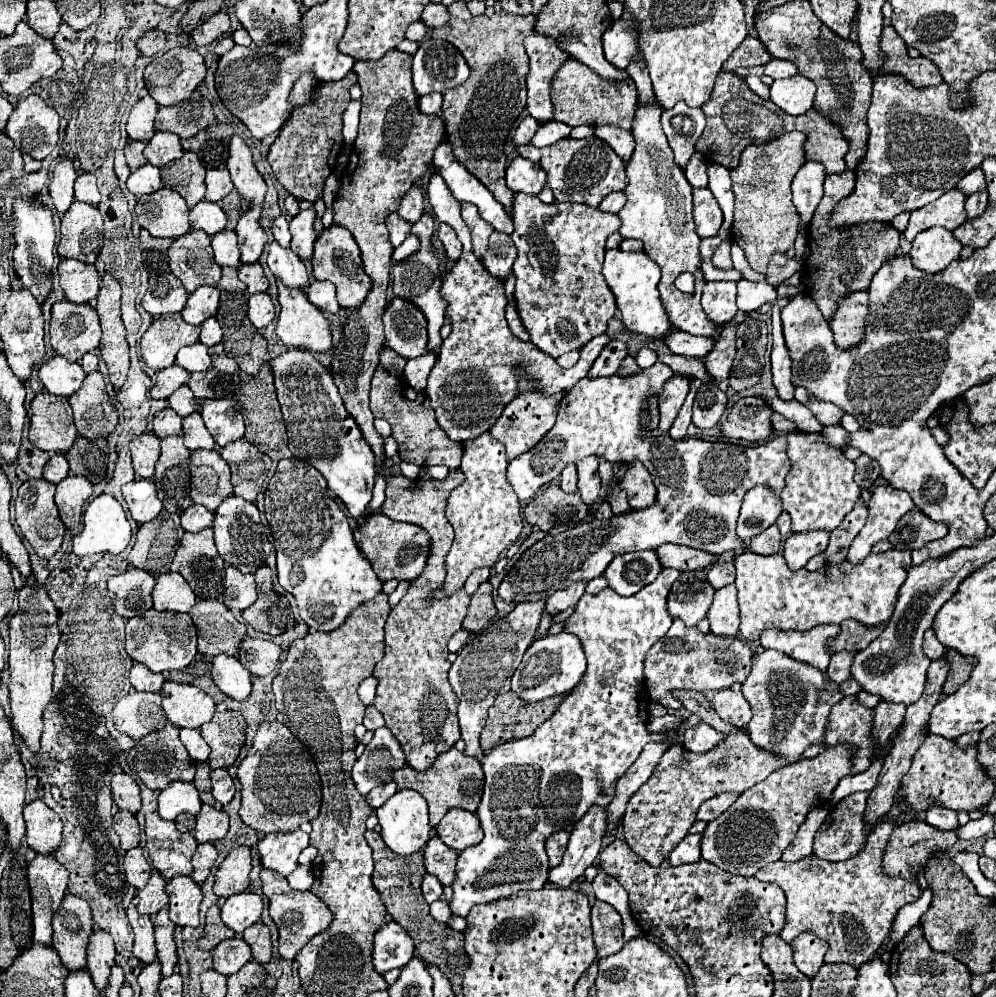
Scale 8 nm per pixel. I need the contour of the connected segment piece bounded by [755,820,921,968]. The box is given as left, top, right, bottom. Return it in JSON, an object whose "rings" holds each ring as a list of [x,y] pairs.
{"rings":[[[881,820],[879,832],[873,830],[869,834],[861,854],[845,862],[823,862],[817,856],[809,856],[791,864],[777,860],[763,866],[755,878],[781,886],[787,896],[787,920],[779,936],[783,940],[793,940],[801,932],[809,930],[829,942],[829,952],[825,954],[827,964],[845,962],[859,968],[869,962],[869,958],[873,958],[887,940],[897,910],[921,896],[917,882],[889,878],[883,874],[881,858],[893,830],[895,826],[891,822]]]}

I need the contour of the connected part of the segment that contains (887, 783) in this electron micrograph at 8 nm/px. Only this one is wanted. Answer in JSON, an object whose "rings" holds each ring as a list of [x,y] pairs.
{"rings":[[[939,658],[937,662],[931,662],[929,672],[927,672],[927,684],[925,684],[923,696],[921,696],[915,704],[907,706],[905,726],[903,726],[901,734],[897,736],[893,750],[891,750],[889,756],[885,758],[885,764],[883,764],[883,770],[881,770],[881,774],[879,774],[877,786],[869,792],[869,798],[867,798],[867,808],[865,808],[865,818],[863,818],[863,820],[865,820],[869,832],[871,832],[871,830],[875,828],[875,824],[877,824],[881,818],[885,818],[885,816],[889,814],[889,810],[891,810],[891,804],[893,804],[895,794],[897,794],[897,790],[899,790],[901,778],[907,774],[907,770],[909,770],[909,766],[911,766],[913,754],[917,752],[917,748],[919,748],[919,746],[923,744],[923,740],[925,740],[925,726],[927,726],[927,722],[929,722],[929,714],[931,714],[933,706],[935,706],[935,704],[939,702],[939,698],[941,698],[941,688],[943,688],[943,682],[945,682],[947,672],[949,672],[949,662],[947,662],[947,658]]]}

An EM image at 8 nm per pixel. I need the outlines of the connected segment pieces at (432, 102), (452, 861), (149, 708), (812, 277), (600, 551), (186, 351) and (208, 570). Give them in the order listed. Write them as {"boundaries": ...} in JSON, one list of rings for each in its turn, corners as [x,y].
{"boundaries":[[[[431,94],[431,96],[421,96],[419,98],[419,110],[423,114],[441,114],[441,94]]],[[[433,836],[427,842],[423,856],[425,856],[427,874],[437,876],[443,886],[451,886],[453,880],[455,880],[455,864],[457,864],[459,852],[445,846],[439,836]]],[[[131,690],[127,696],[115,702],[113,720],[115,728],[133,740],[139,740],[167,724],[165,712],[161,708],[161,696],[137,690]]],[[[845,170],[843,174],[831,174],[825,180],[825,194],[821,204],[815,210],[815,216],[807,230],[807,248],[809,254],[803,264],[803,278],[805,278],[805,292],[815,300],[819,310],[831,320],[833,312],[837,310],[837,302],[855,290],[867,290],[873,274],[881,268],[881,264],[897,254],[899,248],[899,232],[887,222],[869,220],[861,226],[847,226],[847,228],[831,228],[829,214],[835,210],[837,200],[847,198],[855,186],[855,172]]],[[[655,362],[651,368],[627,378],[583,378],[561,398],[557,422],[551,432],[527,454],[509,462],[507,478],[519,500],[531,500],[543,484],[553,482],[561,474],[565,464],[577,462],[585,456],[605,456],[611,463],[629,464],[635,458],[641,460],[645,468],[655,474],[657,498],[655,504],[645,510],[631,510],[613,516],[607,522],[591,520],[577,524],[575,528],[557,534],[557,544],[535,544],[525,552],[525,556],[521,556],[521,560],[515,562],[501,582],[499,596],[505,602],[549,598],[573,582],[589,582],[601,576],[617,554],[657,548],[667,542],[711,554],[745,550],[743,540],[735,534],[743,496],[753,488],[753,484],[771,486],[775,494],[781,494],[785,476],[791,468],[787,458],[787,440],[777,436],[761,446],[703,442],[695,438],[673,440],[669,434],[657,434],[655,438],[641,440],[641,434],[645,434],[639,422],[641,404],[643,400],[649,400],[653,392],[655,396],[649,402],[657,404],[657,396],[671,376],[673,370],[669,366]]],[[[195,342],[179,350],[177,364],[181,364],[187,372],[205,372],[211,366],[211,358],[207,354],[207,348],[201,342]]],[[[205,528],[197,534],[191,534],[191,532],[183,534],[177,554],[171,562],[171,572],[179,572],[189,582],[189,586],[197,598],[219,598],[223,594],[225,562],[217,554],[215,540],[213,540],[213,528]]]]}

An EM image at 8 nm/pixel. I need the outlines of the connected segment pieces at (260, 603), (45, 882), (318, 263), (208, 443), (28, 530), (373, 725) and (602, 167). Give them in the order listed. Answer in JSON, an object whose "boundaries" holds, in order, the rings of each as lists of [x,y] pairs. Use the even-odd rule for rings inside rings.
{"boundaries":[[[[267,566],[259,568],[255,572],[255,582],[257,582],[257,602],[249,608],[243,610],[245,622],[259,632],[265,632],[269,636],[277,636],[287,632],[295,620],[293,620],[293,610],[289,606],[289,600],[285,596],[279,596],[273,590],[271,584],[271,570]]],[[[37,854],[27,868],[33,910],[33,940],[51,944],[51,918],[61,906],[67,890],[69,872],[55,860],[53,854]]],[[[331,224],[331,228],[323,228],[315,240],[315,254],[311,260],[313,260],[313,276],[317,280],[329,280],[335,284],[337,302],[341,308],[355,310],[369,294],[371,280],[363,270],[359,248],[357,248],[353,236],[349,234],[349,230],[337,226],[337,224]]],[[[193,412],[191,416],[183,418],[183,440],[185,446],[189,450],[197,450],[197,448],[215,448],[215,440],[209,434],[209,430],[203,424],[203,418],[199,412]]],[[[27,480],[21,484],[19,494],[15,498],[15,520],[23,532],[23,536],[29,540],[29,544],[33,546],[35,554],[41,558],[51,558],[57,548],[63,542],[63,534],[65,534],[65,524],[59,518],[57,506],[53,502],[55,496],[55,484],[47,482],[47,480]],[[31,500],[35,500],[35,504],[31,506]]],[[[369,706],[369,708],[367,708],[365,718],[363,718],[363,726],[365,726],[367,730],[371,730],[371,732],[375,732],[375,730],[381,728],[381,726],[385,726],[385,722],[383,722],[381,714],[375,710],[375,706]]],[[[589,136],[583,140],[563,138],[547,148],[525,144],[519,146],[517,152],[523,158],[529,158],[531,162],[543,166],[543,170],[547,172],[547,186],[553,190],[557,202],[579,202],[597,208],[607,194],[625,190],[625,186],[629,184],[625,176],[625,162],[607,142],[601,142],[601,138],[597,136]]]]}

